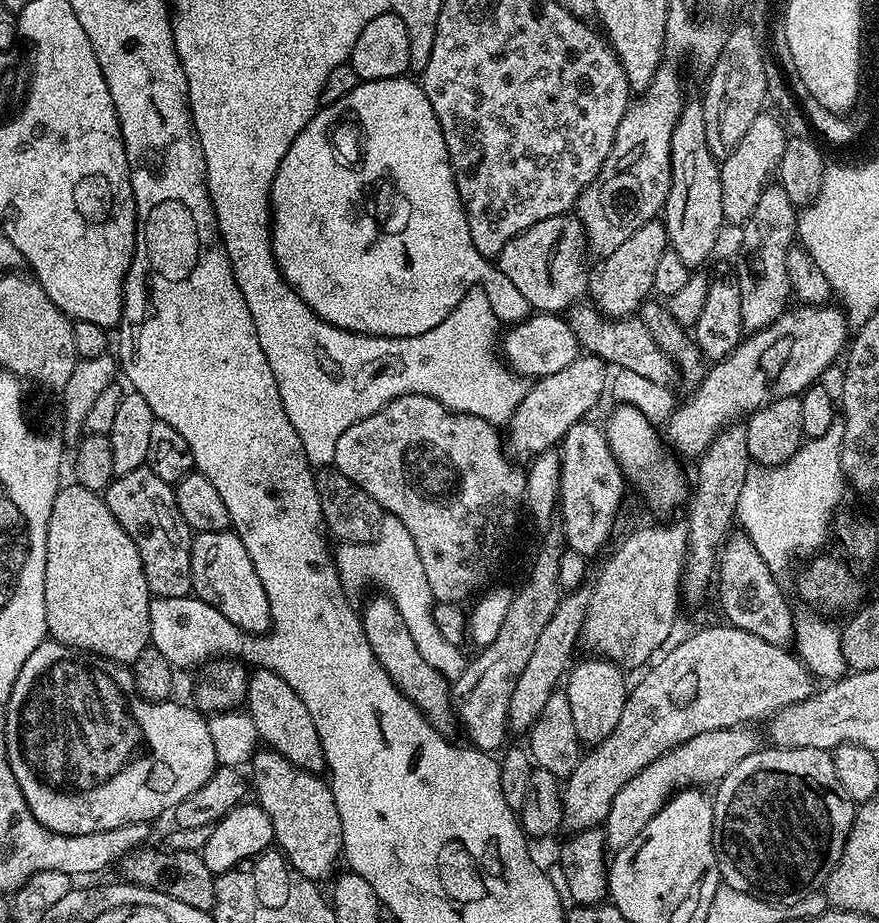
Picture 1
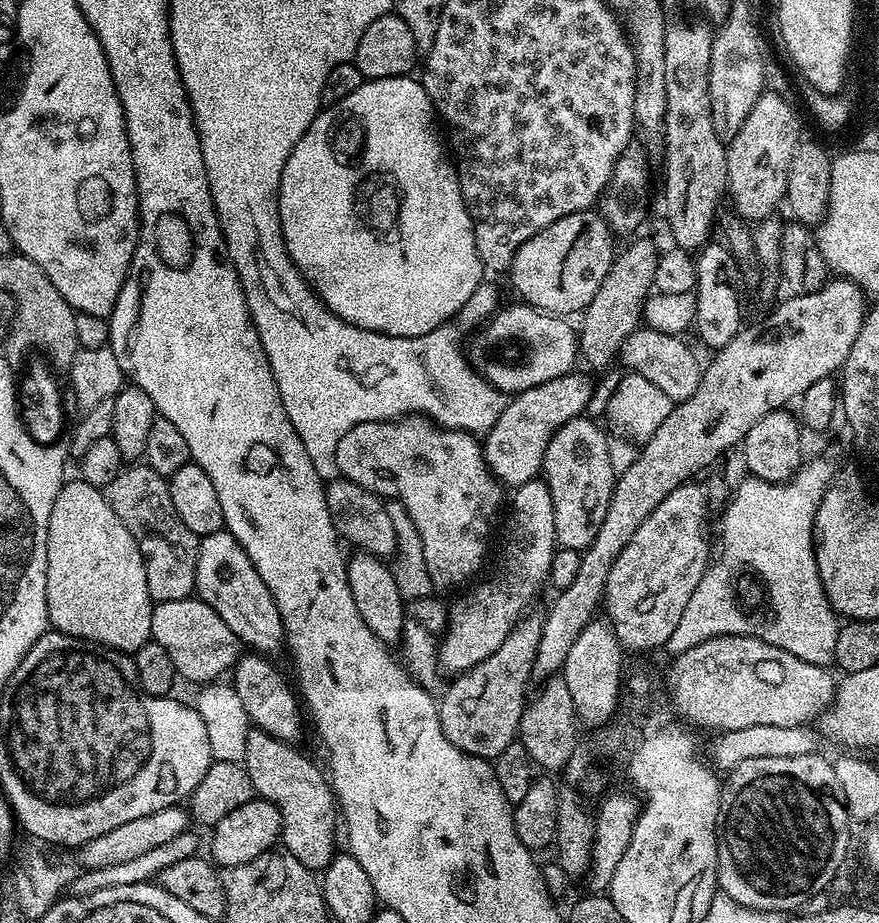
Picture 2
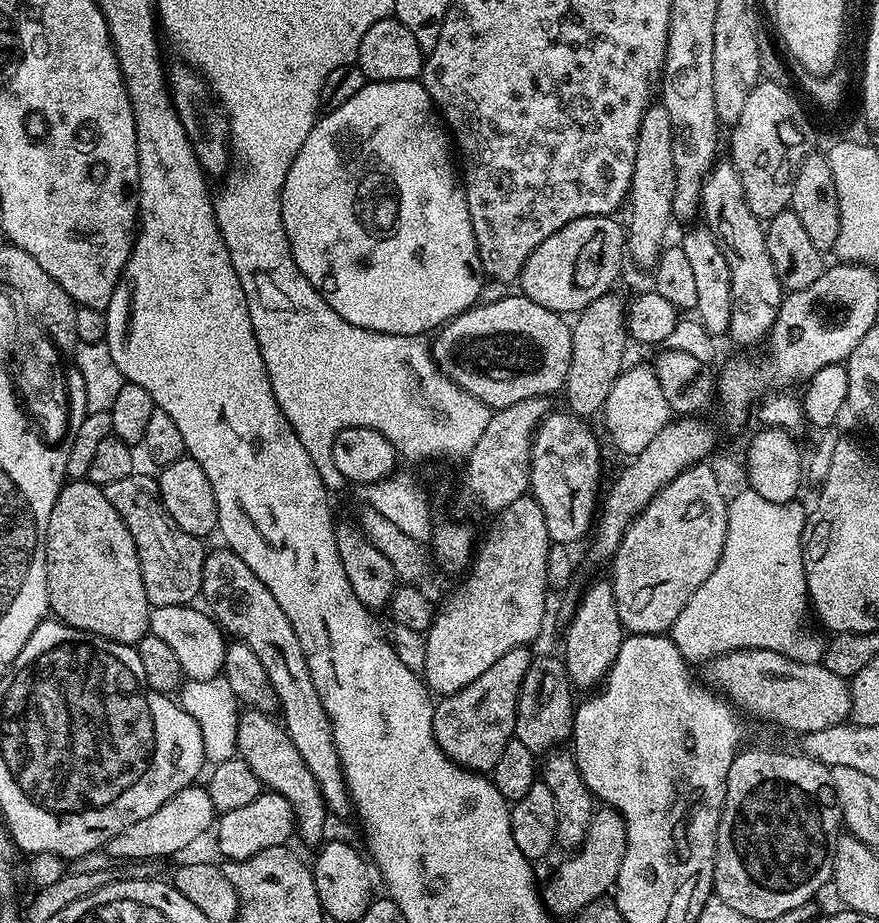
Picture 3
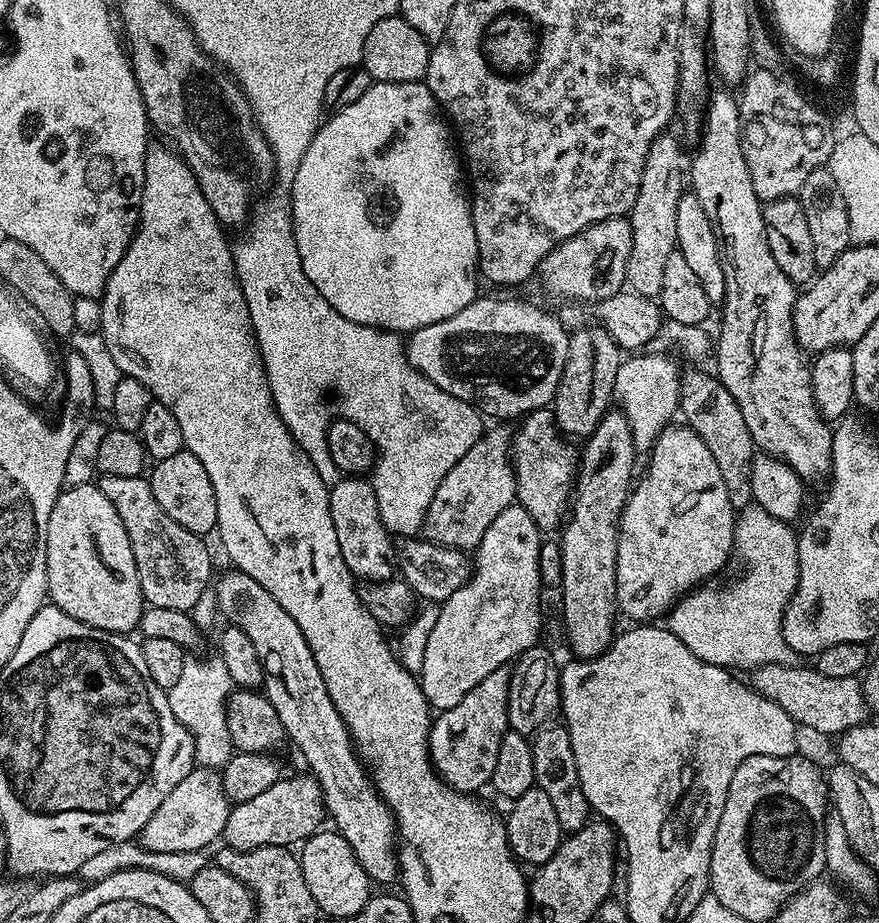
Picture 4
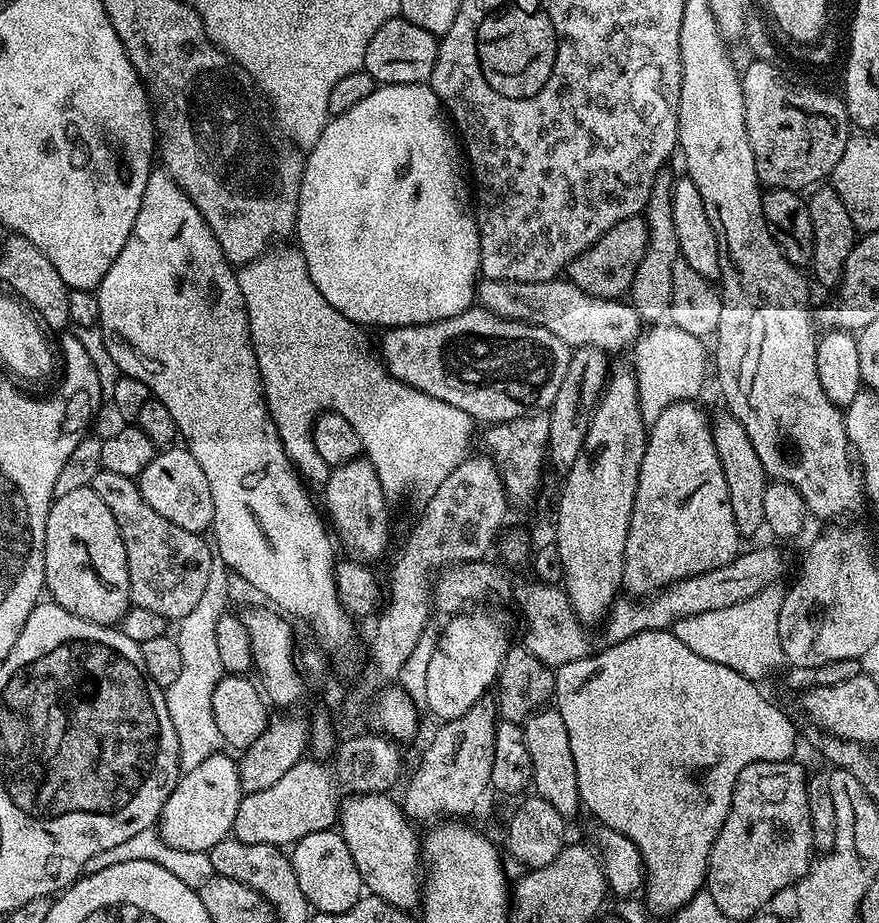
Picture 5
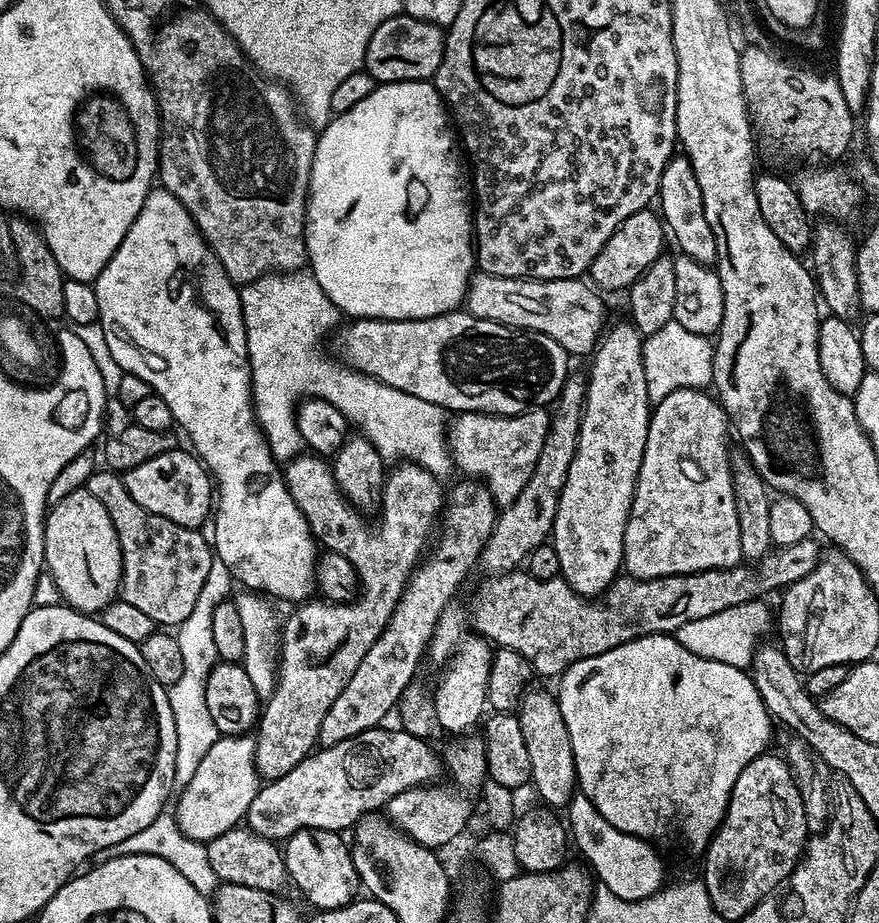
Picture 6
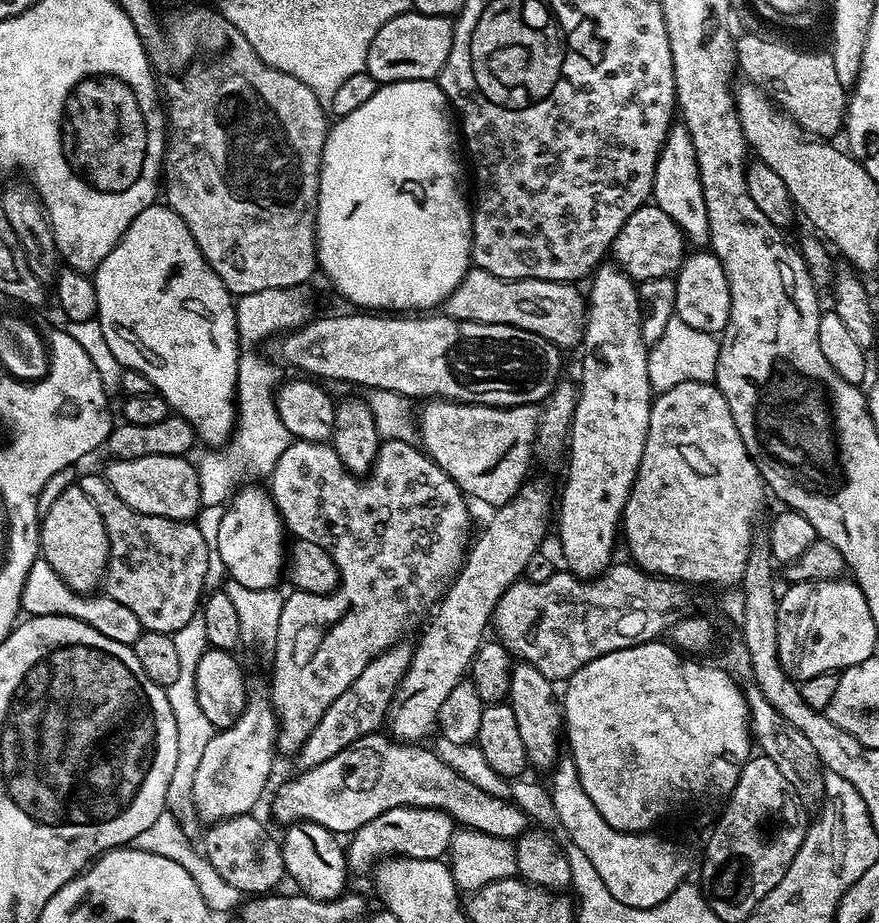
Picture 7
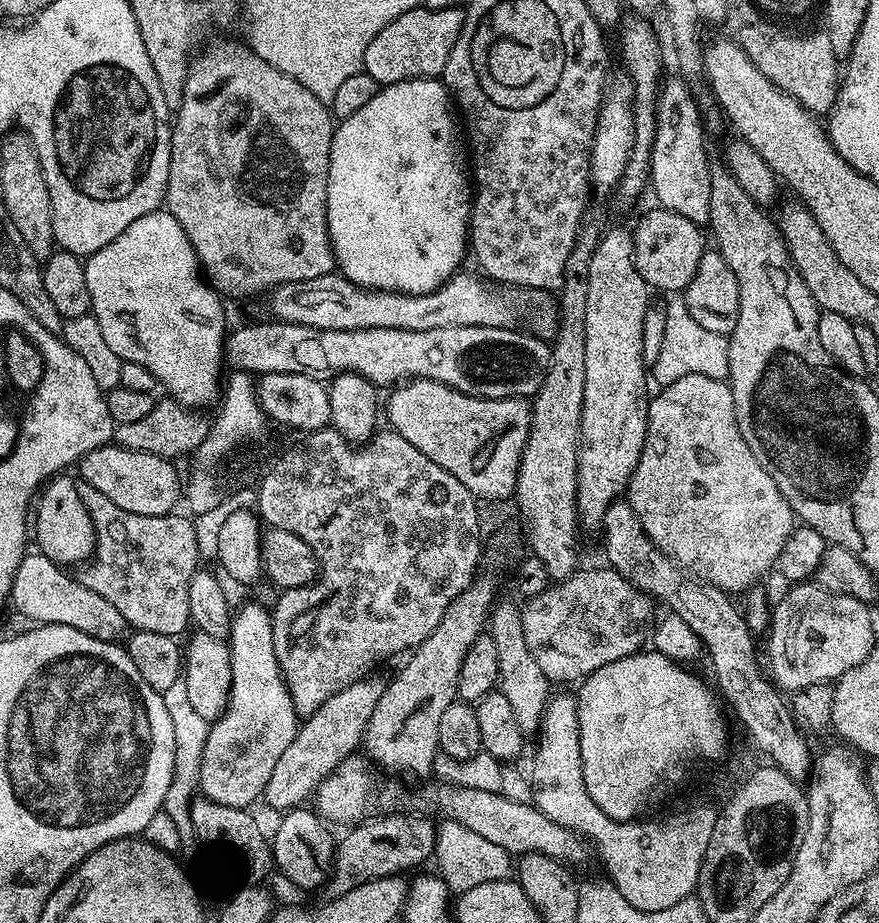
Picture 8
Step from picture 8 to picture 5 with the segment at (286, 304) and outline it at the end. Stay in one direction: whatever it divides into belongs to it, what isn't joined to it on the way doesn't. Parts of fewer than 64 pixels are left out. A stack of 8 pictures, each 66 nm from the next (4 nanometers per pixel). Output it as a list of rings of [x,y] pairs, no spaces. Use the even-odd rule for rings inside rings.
[[[567,278],[525,284],[513,280],[481,279],[474,296],[479,307],[485,308],[487,312],[503,316],[505,320],[520,320],[545,327],[572,350],[586,346],[600,348],[607,354],[613,354],[619,348],[628,350],[642,331],[640,315],[632,303],[620,298],[607,300],[588,296],[586,290],[574,286]]]

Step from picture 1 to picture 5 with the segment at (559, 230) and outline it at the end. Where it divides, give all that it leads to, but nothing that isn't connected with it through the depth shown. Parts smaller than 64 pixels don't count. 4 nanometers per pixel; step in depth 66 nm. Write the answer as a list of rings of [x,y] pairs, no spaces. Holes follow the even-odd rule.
[[[643,215],[632,216],[629,220],[618,222],[609,232],[602,234],[581,256],[577,256],[566,269],[567,279],[574,286],[586,290],[588,296],[607,300],[623,297],[632,287],[634,270],[646,254],[648,245],[648,224]]]

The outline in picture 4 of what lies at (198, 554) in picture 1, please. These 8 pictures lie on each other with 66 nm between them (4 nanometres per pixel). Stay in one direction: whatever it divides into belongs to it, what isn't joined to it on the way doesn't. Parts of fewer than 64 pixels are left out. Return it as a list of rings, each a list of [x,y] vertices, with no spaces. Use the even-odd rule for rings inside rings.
[[[228,570],[224,577],[217,579],[214,584],[219,615],[228,619],[227,623],[233,628],[242,630],[254,642],[254,651],[258,654],[258,662],[262,662],[264,671],[264,683],[262,691],[264,697],[274,706],[278,718],[282,721],[285,737],[294,747],[300,751],[304,759],[307,771],[318,782],[318,786],[324,795],[324,806],[327,819],[332,820],[331,827],[339,832],[346,842],[350,842],[350,850],[362,862],[362,870],[366,870],[368,879],[377,885],[388,884],[397,879],[398,876],[398,837],[396,835],[395,817],[392,809],[386,806],[386,802],[380,798],[380,793],[370,783],[365,769],[362,767],[358,754],[354,749],[351,737],[348,735],[348,728],[342,722],[342,716],[334,706],[330,698],[330,690],[326,690],[326,682],[322,678],[322,670],[314,662],[314,654],[302,634],[298,630],[298,622],[274,602],[270,590],[262,590],[250,574]]]

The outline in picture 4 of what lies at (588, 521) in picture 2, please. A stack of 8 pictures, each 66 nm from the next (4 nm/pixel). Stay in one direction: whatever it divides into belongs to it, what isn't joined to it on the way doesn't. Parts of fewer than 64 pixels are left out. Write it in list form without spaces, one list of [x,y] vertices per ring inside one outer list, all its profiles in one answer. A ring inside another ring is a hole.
[[[551,407],[534,409],[519,421],[520,429],[514,432],[514,447],[510,453],[512,466],[516,470],[516,498],[524,507],[526,514],[545,533],[552,532],[565,523],[570,511],[576,474],[578,471],[578,452],[571,448],[569,441],[556,425]]]

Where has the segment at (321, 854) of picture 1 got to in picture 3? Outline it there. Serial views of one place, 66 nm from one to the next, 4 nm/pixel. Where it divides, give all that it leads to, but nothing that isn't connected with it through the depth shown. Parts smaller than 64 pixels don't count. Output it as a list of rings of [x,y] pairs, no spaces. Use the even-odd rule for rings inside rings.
[[[255,710],[241,711],[239,717],[237,728],[239,759],[244,760],[246,766],[250,766],[250,770],[254,770],[254,774],[267,791],[282,794],[282,798],[290,802],[295,835],[301,836],[308,844],[319,845],[325,839],[324,827],[327,826],[328,820],[330,821],[330,813],[314,774],[310,774],[310,766],[302,762],[302,754],[298,754],[294,742],[284,731],[283,723],[279,719],[269,713]]]

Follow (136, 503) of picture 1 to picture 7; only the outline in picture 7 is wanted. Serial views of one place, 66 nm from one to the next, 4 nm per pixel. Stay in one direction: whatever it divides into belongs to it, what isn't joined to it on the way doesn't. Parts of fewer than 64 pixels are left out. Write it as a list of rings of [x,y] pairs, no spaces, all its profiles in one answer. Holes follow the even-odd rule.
[[[102,474],[84,477],[81,475],[78,487],[84,491],[86,498],[90,498],[90,502],[94,502],[94,506],[98,506],[98,514],[102,514],[102,522],[106,526],[108,568],[104,571],[103,591],[110,598],[114,598],[114,602],[122,602],[122,606],[126,606],[130,614],[138,618],[141,629],[169,634],[181,630],[182,626],[197,616],[202,597],[206,592],[203,583],[206,573],[207,546],[198,526],[187,520],[171,520],[154,514],[142,514],[126,506],[126,502],[122,502],[122,498],[114,494],[110,482],[106,482]]]

